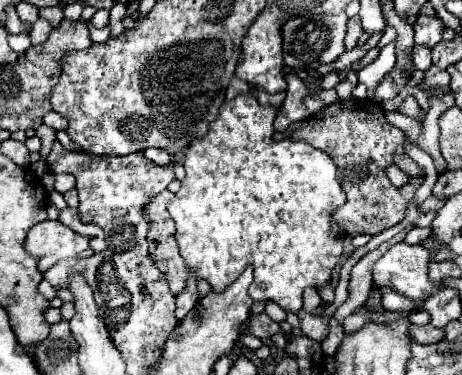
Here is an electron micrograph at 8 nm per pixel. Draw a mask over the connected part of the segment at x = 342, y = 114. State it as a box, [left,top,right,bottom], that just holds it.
[292,100,424,234]

